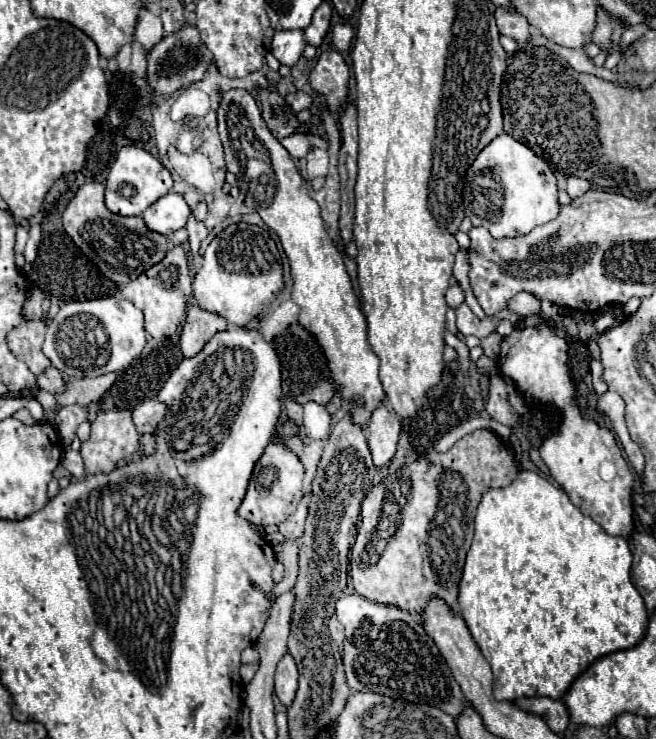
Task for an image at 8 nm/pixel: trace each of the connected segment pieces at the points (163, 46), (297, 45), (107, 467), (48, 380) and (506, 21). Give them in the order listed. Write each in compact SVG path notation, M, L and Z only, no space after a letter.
M186 24L180 30L164 36L150 52L148 52L148 68L146 82L154 94L170 96L178 90L184 90L206 76L208 66L214 62L214 54L202 42L202 34L194 24Z
M276 32L270 52L278 58L280 64L294 66L302 56L304 46L306 46L306 40L302 32Z
M128 410L98 412L96 420L92 422L92 434L80 448L86 472L88 474L98 474L98 472L114 470L124 458L136 454L138 440L140 440L140 434L136 432L136 428L134 428L134 424L130 420L130 412Z
M48 366L42 374L36 376L36 384L42 390L48 390L54 394L54 392L60 392L64 388L64 376L54 366Z
M496 8L494 16L496 16L496 24L498 24L500 34L510 36L518 44L526 44L528 42L528 38L530 38L528 22L526 22L526 18L522 14L518 14L518 12L510 14L504 8Z

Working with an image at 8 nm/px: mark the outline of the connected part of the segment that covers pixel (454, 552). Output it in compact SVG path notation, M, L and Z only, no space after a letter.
M490 430L470 432L460 438L448 452L432 452L432 456L420 456L418 460L404 464L398 472L388 474L366 494L362 502L362 524L358 528L354 546L350 548L348 568L354 590L372 602L392 604L408 612L422 612L426 600L432 594L444 598L450 606L454 606L458 598L458 580L462 576L464 558L472 542L476 506L482 494L492 488L492 476L504 476L504 484L510 484L518 476L518 468L502 440Z

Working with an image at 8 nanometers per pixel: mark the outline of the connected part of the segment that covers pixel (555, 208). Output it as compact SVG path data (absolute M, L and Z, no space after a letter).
M508 134L494 138L466 172L464 212L474 226L484 226L492 238L516 238L554 220L560 214L558 186L552 166L526 144Z

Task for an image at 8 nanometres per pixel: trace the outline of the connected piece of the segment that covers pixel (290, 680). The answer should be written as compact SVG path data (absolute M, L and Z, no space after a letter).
M288 652L278 662L276 678L274 678L274 692L276 692L276 696L280 698L282 704L290 706L292 700L294 700L296 688L298 688L298 668L296 668L292 654Z

